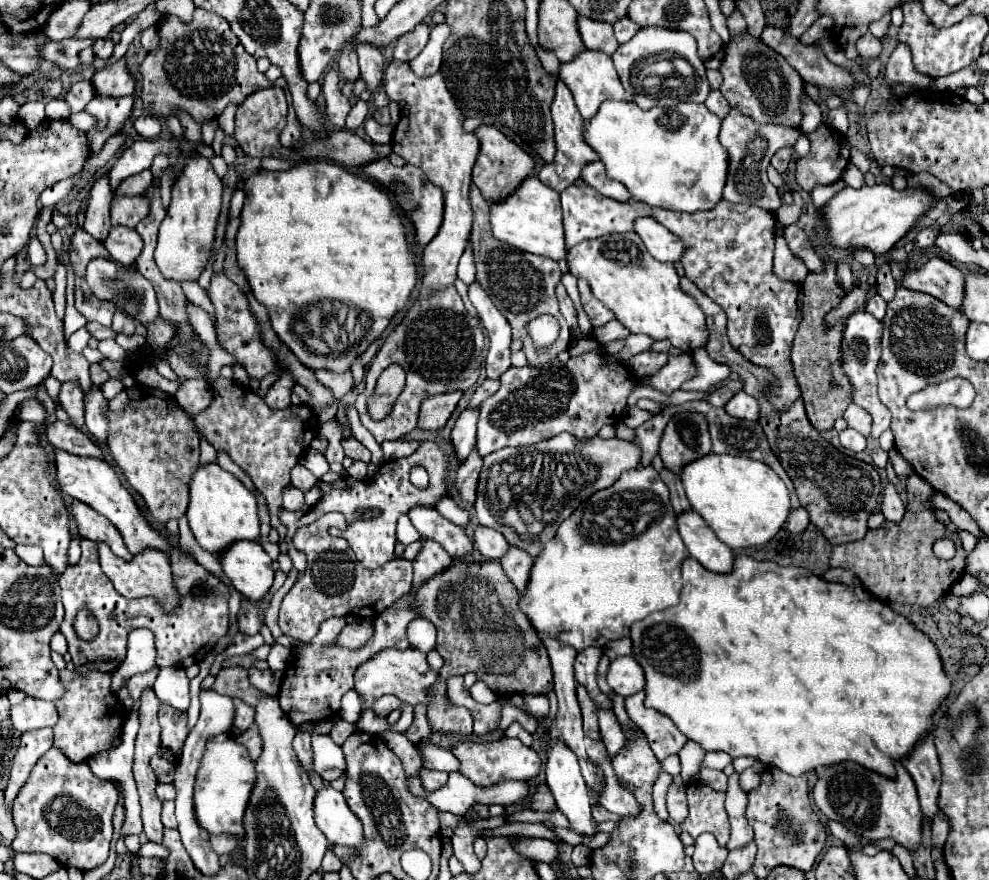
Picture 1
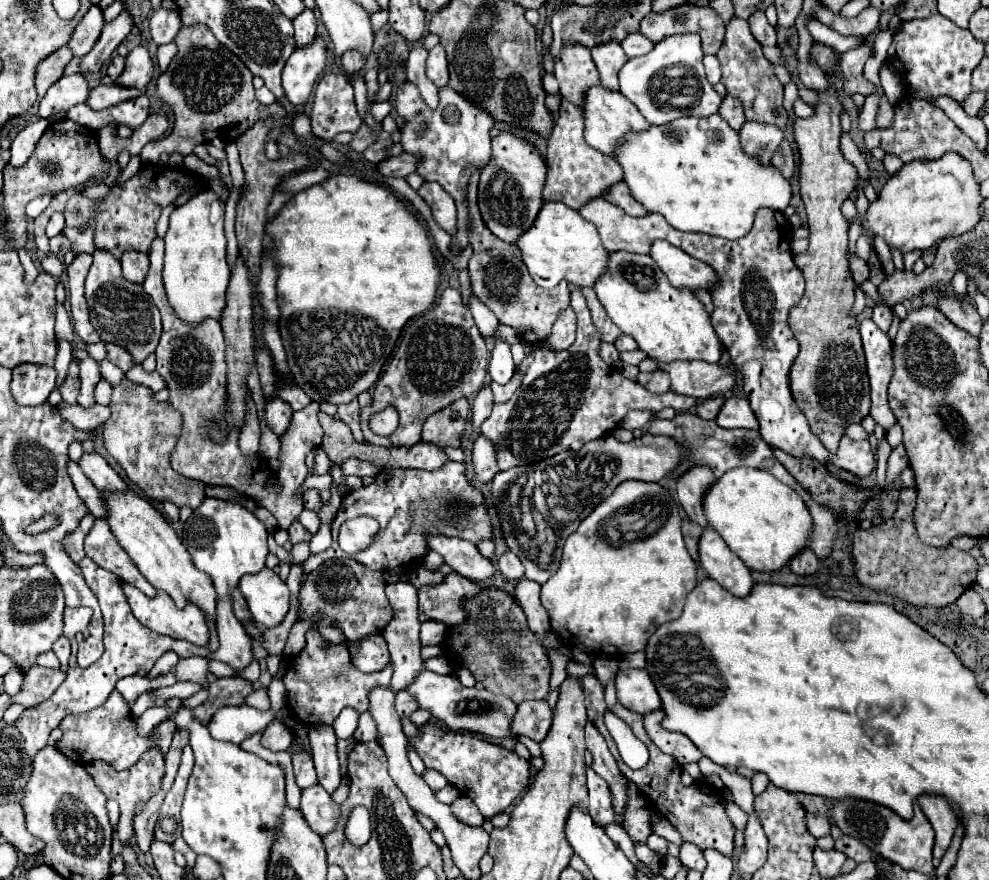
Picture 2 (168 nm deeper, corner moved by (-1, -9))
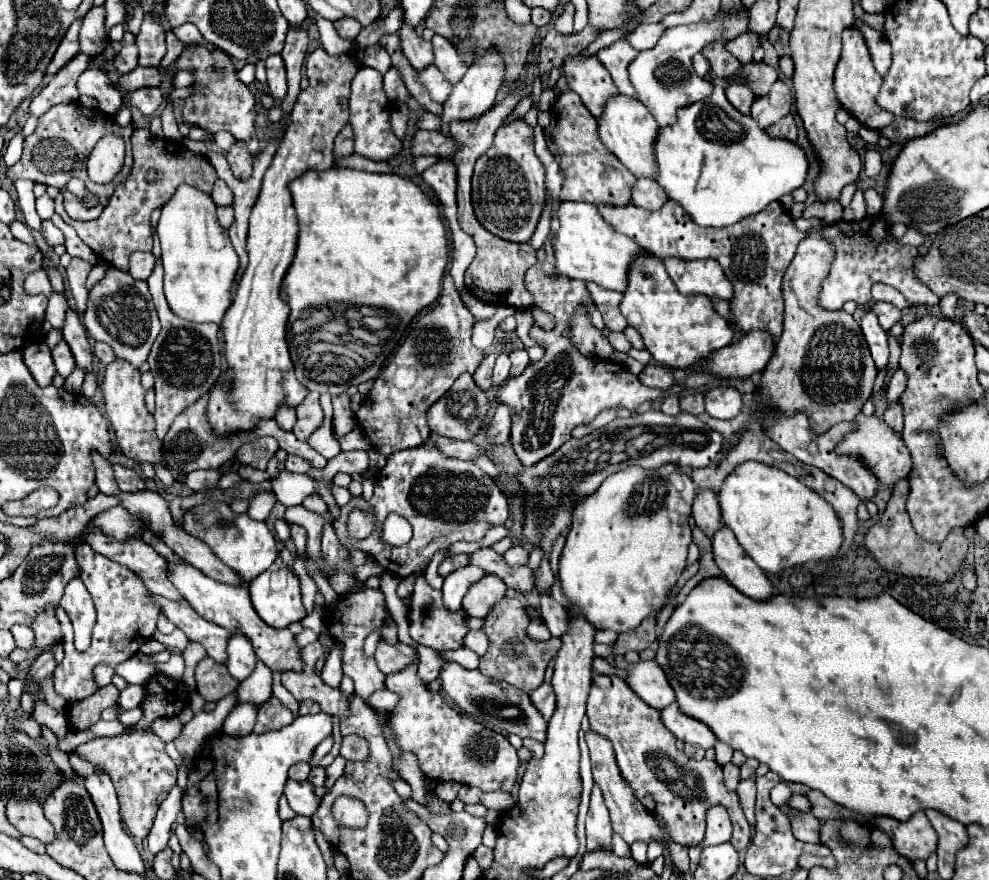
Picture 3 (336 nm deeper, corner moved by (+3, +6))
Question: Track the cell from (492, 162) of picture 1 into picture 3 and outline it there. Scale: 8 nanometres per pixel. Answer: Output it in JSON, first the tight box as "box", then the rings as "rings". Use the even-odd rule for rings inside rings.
{"box":[472,119,546,243],"rings":[[[520,119],[510,125],[502,125],[492,147],[476,161],[472,175],[472,207],[476,219],[492,235],[512,241],[528,243],[546,203],[544,165],[534,153],[532,129]]]}

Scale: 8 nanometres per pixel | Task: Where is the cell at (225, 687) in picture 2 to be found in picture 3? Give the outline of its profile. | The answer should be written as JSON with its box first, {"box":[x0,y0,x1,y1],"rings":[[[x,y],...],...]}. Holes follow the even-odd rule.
{"box":[196,657,238,701],"rings":[[[206,657],[196,667],[196,685],[198,693],[206,701],[220,701],[222,697],[236,691],[238,681],[228,673],[226,665],[220,665],[214,659]]]}

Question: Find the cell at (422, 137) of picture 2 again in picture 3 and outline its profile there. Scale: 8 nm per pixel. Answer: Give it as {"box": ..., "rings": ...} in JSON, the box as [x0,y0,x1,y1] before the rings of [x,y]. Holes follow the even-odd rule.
{"box":[442,47,504,135],"rings":[[[490,47],[480,57],[474,59],[474,63],[470,65],[470,69],[462,77],[462,81],[454,85],[452,95],[446,99],[444,113],[442,113],[442,121],[444,121],[442,133],[444,135],[450,135],[448,125],[450,125],[452,119],[472,119],[472,117],[484,115],[494,105],[496,93],[502,87],[502,83],[504,83],[504,59],[500,57],[500,53],[494,47]]]}

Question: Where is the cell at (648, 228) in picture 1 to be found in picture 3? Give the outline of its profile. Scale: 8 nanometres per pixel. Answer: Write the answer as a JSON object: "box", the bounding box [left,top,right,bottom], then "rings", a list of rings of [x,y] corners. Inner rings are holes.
{"box":[664,259,734,301],"rings":[[[664,259],[666,271],[682,295],[706,295],[730,301],[734,297],[732,283],[714,259],[682,261]]]}

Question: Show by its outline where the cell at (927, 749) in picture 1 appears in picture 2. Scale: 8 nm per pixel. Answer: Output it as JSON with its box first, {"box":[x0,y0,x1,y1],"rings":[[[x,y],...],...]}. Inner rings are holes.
{"box":[920,794,958,858],"rings":[[[924,794],[920,796],[920,808],[926,814],[926,818],[930,820],[934,832],[936,832],[936,842],[934,842],[934,856],[942,858],[946,848],[950,846],[952,834],[958,826],[958,818],[956,814],[950,810],[948,800],[944,800],[944,796],[932,796],[932,794]]]}

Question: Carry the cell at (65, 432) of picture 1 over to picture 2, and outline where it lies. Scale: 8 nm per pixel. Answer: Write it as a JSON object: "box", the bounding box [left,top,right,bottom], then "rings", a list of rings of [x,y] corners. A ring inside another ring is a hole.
{"box":[78,452,128,490],"rings":[[[84,452],[78,466],[94,482],[96,488],[102,488],[102,490],[128,490],[126,482],[116,474],[116,470],[112,466],[108,466],[108,462],[98,452],[92,452],[92,454]]]}

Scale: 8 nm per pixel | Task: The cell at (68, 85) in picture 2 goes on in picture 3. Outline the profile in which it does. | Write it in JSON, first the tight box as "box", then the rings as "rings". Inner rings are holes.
{"box":[78,69,122,115],"rings":[[[86,69],[78,79],[78,89],[80,93],[94,97],[100,105],[100,111],[104,111],[106,115],[116,115],[122,107],[122,91],[114,87],[110,77],[102,69]]]}

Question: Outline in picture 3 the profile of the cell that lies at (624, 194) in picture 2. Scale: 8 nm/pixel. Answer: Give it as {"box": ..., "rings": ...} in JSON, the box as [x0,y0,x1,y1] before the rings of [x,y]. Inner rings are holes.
{"box":[632,179,668,211],"rings":[[[638,179],[632,189],[632,203],[650,211],[660,209],[668,201],[668,195],[660,189],[660,185],[652,179]]]}

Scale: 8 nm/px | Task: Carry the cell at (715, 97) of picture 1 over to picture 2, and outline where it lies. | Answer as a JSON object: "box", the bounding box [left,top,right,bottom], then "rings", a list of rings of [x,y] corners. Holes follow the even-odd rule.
{"box":[718,96,746,130],"rings":[[[726,96],[726,98],[722,100],[722,104],[720,104],[720,108],[718,108],[718,114],[720,114],[720,116],[730,124],[730,128],[734,128],[734,130],[738,130],[738,128],[746,122],[740,100],[736,100],[736,98],[732,98],[732,96]]]}

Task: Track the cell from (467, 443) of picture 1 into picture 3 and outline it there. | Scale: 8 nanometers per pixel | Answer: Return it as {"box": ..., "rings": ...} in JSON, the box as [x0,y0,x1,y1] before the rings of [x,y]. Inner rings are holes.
{"box":[474,347,504,391],"rings":[[[498,347],[498,349],[494,349],[492,353],[488,353],[488,355],[484,357],[480,369],[474,373],[474,381],[476,381],[476,385],[478,385],[480,389],[486,389],[486,391],[492,389],[492,367],[494,367],[496,357],[498,357],[500,353],[504,353],[504,347]]]}

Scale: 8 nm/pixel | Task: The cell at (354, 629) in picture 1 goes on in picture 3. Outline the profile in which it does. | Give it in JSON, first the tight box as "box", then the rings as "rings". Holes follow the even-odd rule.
{"box":[374,641,418,675],"rings":[[[386,641],[378,643],[378,651],[374,655],[380,671],[384,675],[388,673],[398,673],[400,669],[406,669],[408,665],[418,661],[418,651],[414,647],[408,647],[404,643],[388,645]]]}

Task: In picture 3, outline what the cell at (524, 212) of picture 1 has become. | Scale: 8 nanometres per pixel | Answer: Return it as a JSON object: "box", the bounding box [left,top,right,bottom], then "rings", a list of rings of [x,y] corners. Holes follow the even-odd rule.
{"box":[554,201,652,291],"rings":[[[564,201],[560,203],[560,235],[554,241],[556,251],[556,267],[562,275],[580,281],[594,281],[612,291],[624,291],[628,281],[628,269],[632,261],[642,255],[652,255],[648,249],[636,245],[626,235],[620,235],[608,225],[596,205]]]}

